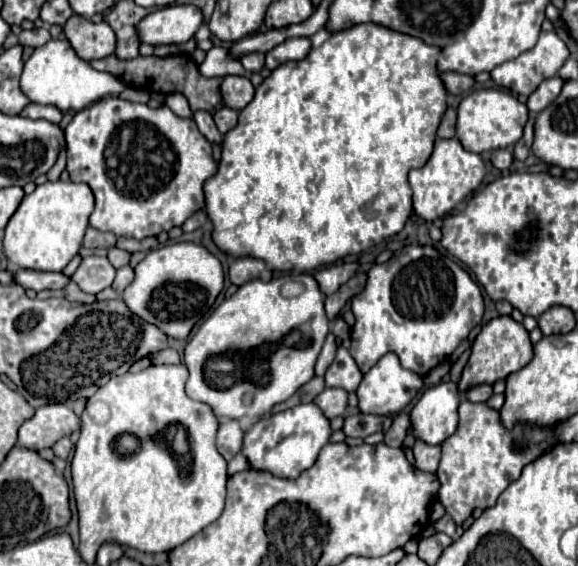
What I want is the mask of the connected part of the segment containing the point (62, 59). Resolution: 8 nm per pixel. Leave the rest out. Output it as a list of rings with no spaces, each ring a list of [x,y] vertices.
[[[49,40],[47,44],[35,48],[31,58],[23,66],[21,92],[35,104],[57,106],[61,112],[83,110],[103,96],[117,96],[123,92],[123,82],[117,82],[109,72],[99,72],[81,60],[67,40]]]

